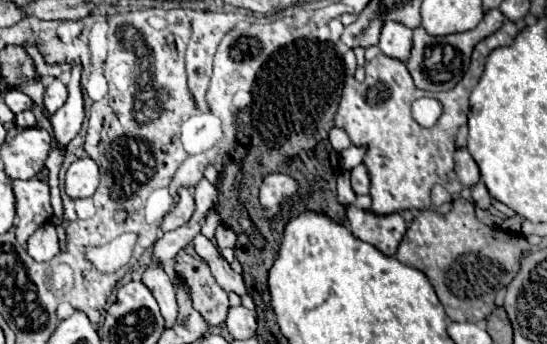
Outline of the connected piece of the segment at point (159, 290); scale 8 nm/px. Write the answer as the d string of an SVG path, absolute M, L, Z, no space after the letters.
M151 264L143 274L143 284L155 296L161 316L165 320L165 328L173 328L173 324L177 320L177 300L175 300L173 280L169 278L169 274L161 266Z

